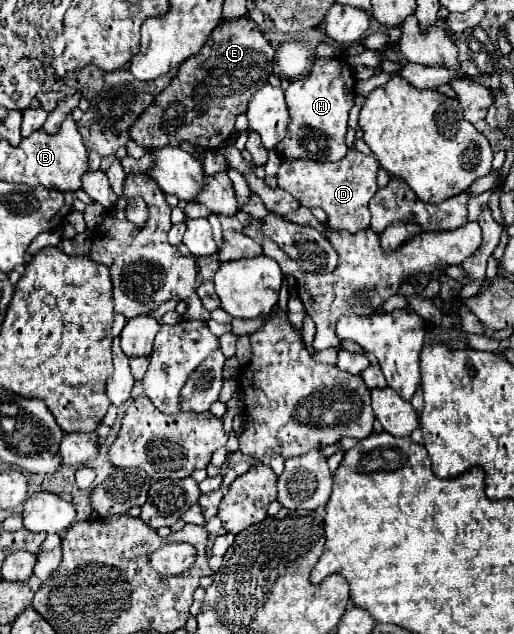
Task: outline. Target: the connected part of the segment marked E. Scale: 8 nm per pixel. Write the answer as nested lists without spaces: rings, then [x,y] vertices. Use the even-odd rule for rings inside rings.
[[[250,18],[240,20],[222,20],[216,30],[206,40],[204,48],[194,54],[194,58],[188,58],[172,78],[170,86],[154,98],[154,102],[140,114],[140,118],[130,126],[130,138],[152,150],[162,146],[180,146],[182,142],[190,142],[192,146],[204,148],[204,150],[216,150],[220,148],[232,134],[234,120],[238,114],[242,114],[250,102],[250,98],[256,94],[258,88],[262,88],[274,70],[274,54],[276,50],[270,46],[270,42],[262,36],[258,30],[258,24]]]

